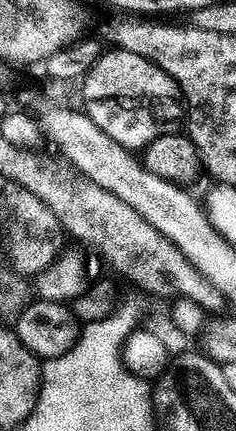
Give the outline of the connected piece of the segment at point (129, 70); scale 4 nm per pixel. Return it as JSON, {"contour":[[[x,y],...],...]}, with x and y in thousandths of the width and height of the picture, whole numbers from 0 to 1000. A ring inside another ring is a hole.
{"contour":[[[496,109],[470,111],[470,116],[470,123],[466,116],[436,121],[432,132],[407,137],[407,146],[347,181],[339,190],[343,251],[381,269],[390,285],[407,285],[407,295],[424,295],[424,304],[475,313],[475,323],[492,323],[492,332],[508,332],[555,350],[602,350],[614,348],[627,332],[644,332],[644,323],[750,302],[775,288],[771,216],[742,188],[678,155],[661,155],[661,146],[644,146],[593,128],[559,128],[559,118],[525,118]]]}

